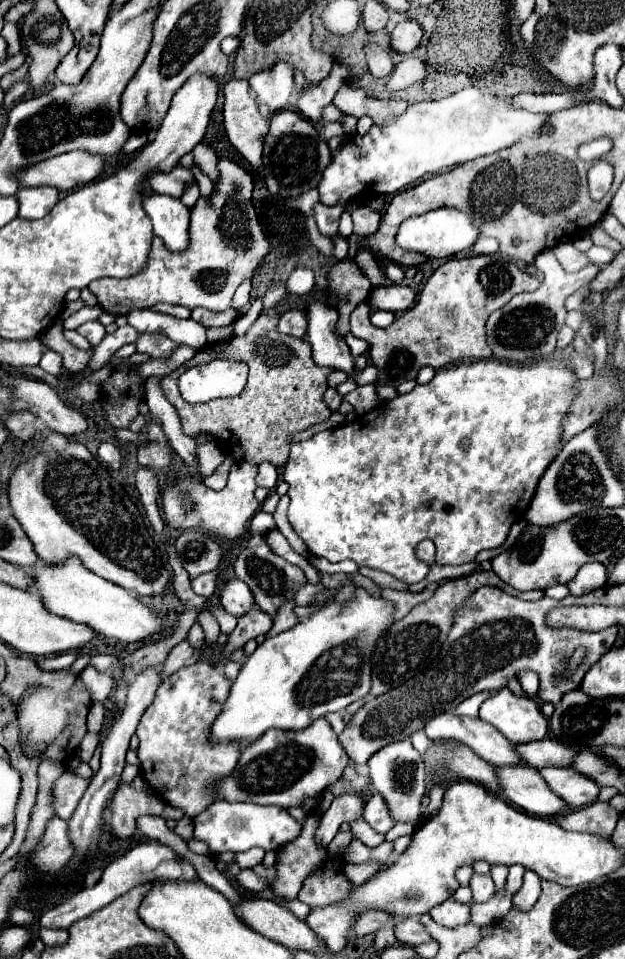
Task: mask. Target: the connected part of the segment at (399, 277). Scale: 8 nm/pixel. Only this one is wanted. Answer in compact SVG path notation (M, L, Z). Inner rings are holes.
M388 263L386 265L386 277L392 281L392 283L396 283L396 285L400 285L406 277L404 277L404 269L400 267L400 265L394 265L394 263Z

